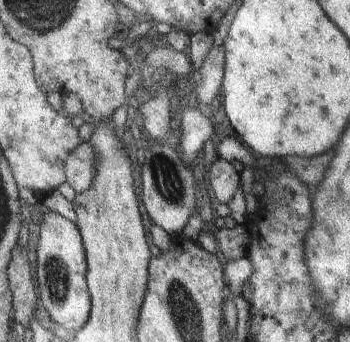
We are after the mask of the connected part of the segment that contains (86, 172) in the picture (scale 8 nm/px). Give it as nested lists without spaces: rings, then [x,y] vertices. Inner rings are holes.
[[[82,142],[78,149],[66,160],[65,173],[67,182],[74,187],[76,193],[86,193],[92,189],[98,165],[98,151],[94,151],[92,143]]]

